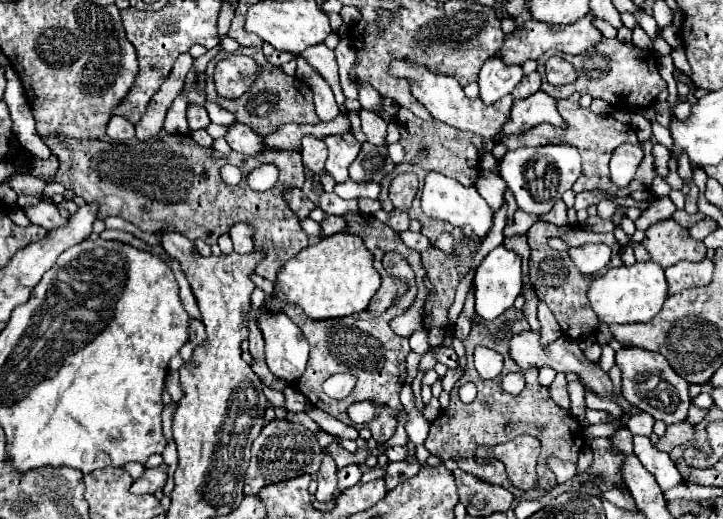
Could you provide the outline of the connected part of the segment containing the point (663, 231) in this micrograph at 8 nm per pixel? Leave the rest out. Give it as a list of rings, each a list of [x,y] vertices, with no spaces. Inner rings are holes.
[[[674,219],[654,223],[646,229],[642,241],[650,259],[660,263],[664,269],[676,265],[678,261],[702,261],[706,257],[706,247],[702,241],[694,241],[688,229],[680,227]]]

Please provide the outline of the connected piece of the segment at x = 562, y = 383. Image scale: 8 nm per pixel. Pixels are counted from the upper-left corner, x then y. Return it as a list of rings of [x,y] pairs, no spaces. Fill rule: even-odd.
[[[557,373],[552,385],[549,387],[554,402],[565,410],[570,410],[570,399],[567,390],[565,373]]]

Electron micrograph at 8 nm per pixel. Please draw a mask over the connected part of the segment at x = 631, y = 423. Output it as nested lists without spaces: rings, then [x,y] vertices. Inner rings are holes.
[[[640,411],[640,413],[632,415],[630,419],[626,419],[626,425],[628,425],[628,429],[630,429],[634,435],[646,435],[646,437],[650,437],[650,435],[652,435],[654,419],[652,419],[648,413]]]

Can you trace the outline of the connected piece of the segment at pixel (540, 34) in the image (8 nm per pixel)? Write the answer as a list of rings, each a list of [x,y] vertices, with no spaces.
[[[592,13],[586,15],[586,17],[582,17],[578,23],[566,25],[566,27],[552,27],[552,25],[528,19],[528,21],[524,21],[524,25],[520,29],[516,29],[514,33],[510,33],[510,35],[504,37],[504,43],[502,43],[502,47],[500,47],[500,51],[496,55],[506,65],[522,65],[526,59],[538,59],[548,49],[558,49],[562,53],[578,55],[578,53],[594,47],[602,39],[602,33],[592,25],[590,19],[592,19]]]

